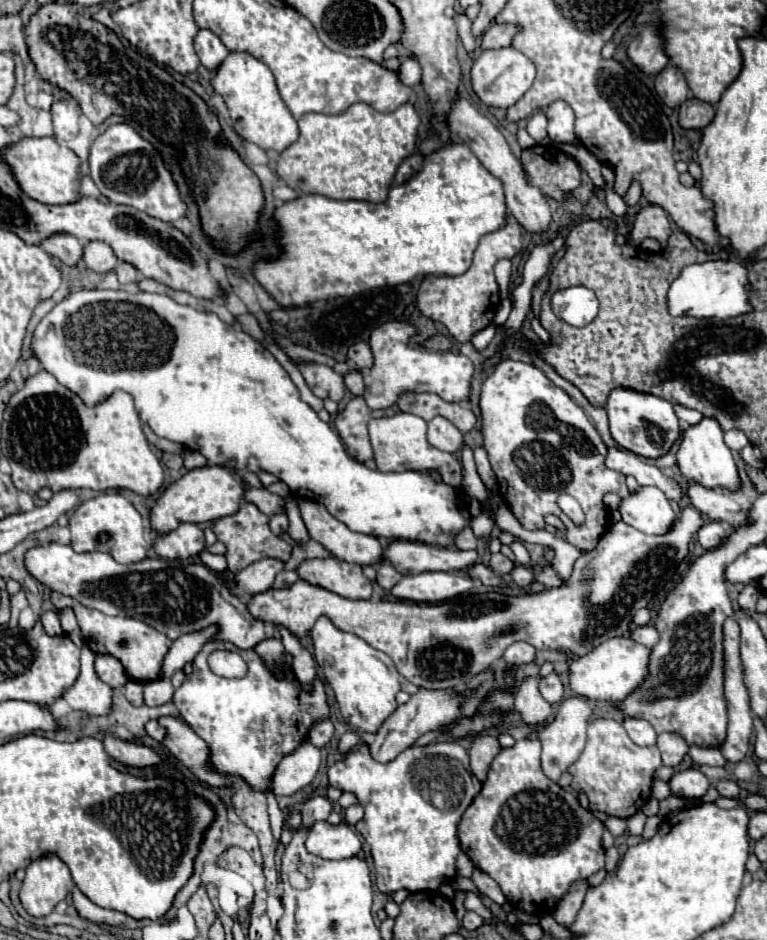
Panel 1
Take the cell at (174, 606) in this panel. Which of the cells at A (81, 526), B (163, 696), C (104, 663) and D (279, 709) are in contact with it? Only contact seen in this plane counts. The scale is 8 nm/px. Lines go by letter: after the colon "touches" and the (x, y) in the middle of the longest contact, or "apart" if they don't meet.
A: touches (107, 553)
B: apart
C: apart
D: touches (234, 645)

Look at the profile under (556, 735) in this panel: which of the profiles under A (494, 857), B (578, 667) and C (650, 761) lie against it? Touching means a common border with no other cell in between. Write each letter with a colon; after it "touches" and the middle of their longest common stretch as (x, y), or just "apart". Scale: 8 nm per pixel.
A: touches (540, 764)
B: touches (582, 696)
C: touches (583, 746)

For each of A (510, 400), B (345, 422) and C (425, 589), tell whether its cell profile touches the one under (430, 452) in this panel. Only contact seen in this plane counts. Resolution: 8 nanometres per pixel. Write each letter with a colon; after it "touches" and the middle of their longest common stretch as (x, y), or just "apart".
A: apart
B: touches (369, 438)
C: apart

